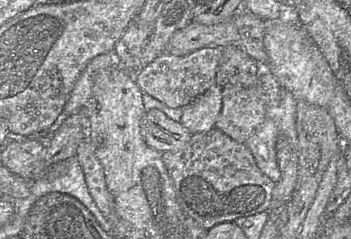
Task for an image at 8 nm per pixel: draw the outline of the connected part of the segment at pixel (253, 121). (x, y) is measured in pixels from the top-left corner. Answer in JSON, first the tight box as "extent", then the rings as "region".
{"extent":[215,83,267,144],"region":[[[259,83],[254,87],[222,88],[222,108],[215,128],[245,144],[265,118],[267,95]]]}

